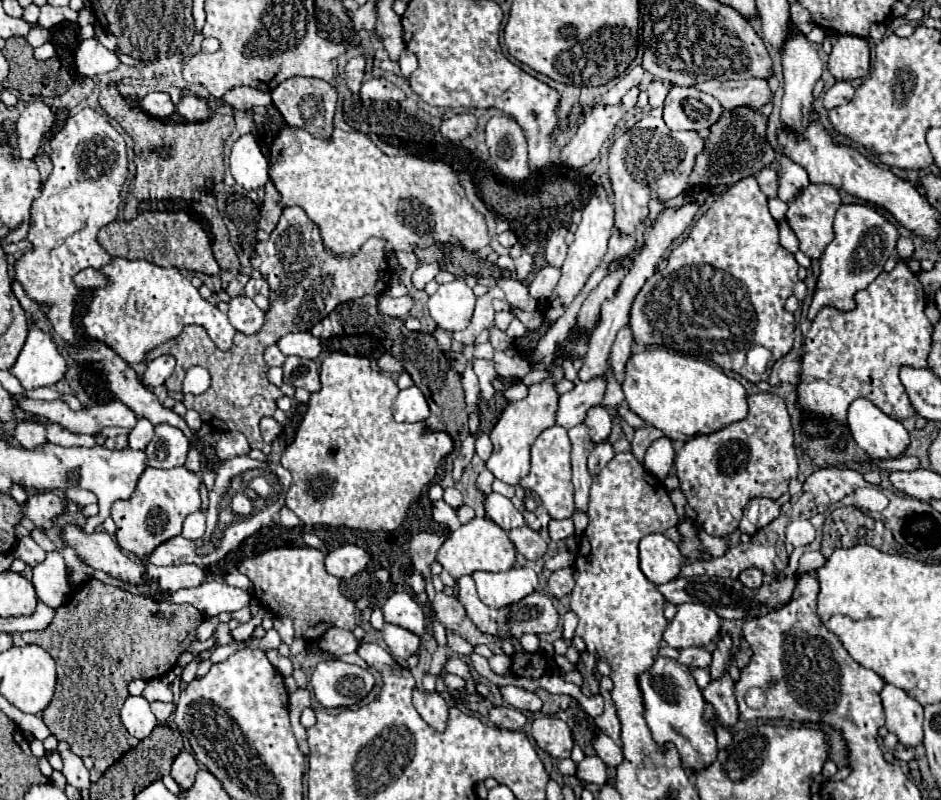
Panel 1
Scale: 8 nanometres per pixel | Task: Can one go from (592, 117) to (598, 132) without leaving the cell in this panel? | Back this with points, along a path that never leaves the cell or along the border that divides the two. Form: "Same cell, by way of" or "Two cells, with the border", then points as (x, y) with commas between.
Same cell, by way of (591, 129)

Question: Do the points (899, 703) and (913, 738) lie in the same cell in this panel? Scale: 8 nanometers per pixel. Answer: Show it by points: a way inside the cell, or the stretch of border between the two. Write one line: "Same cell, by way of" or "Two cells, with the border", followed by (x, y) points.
Same cell, by way of (910, 721)

